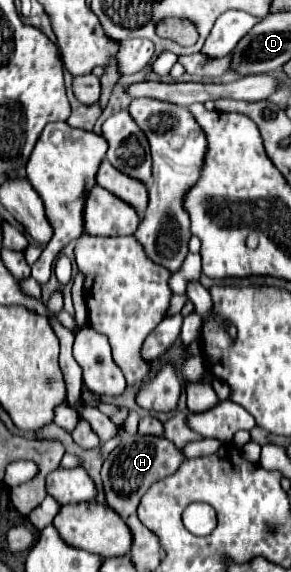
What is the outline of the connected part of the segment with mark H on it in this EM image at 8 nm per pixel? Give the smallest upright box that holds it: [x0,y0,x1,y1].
[101,436,183,520]

